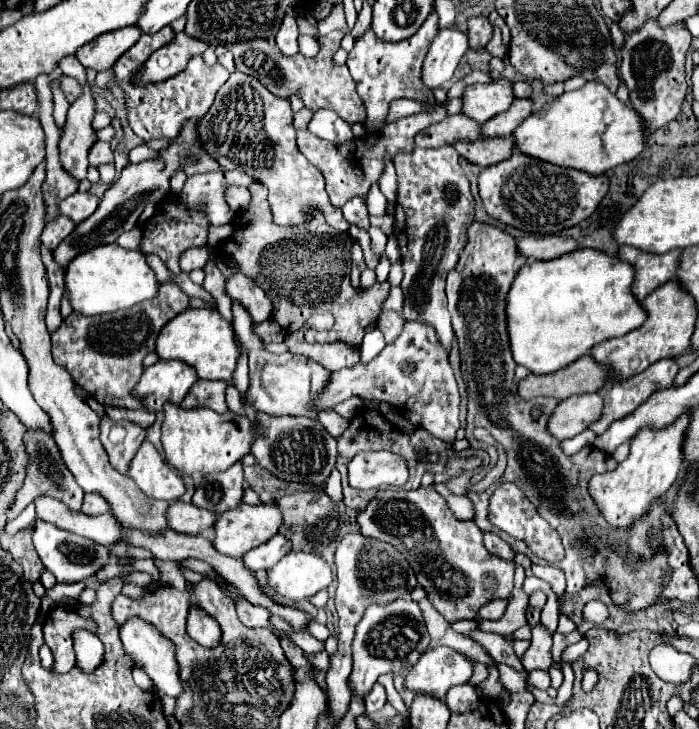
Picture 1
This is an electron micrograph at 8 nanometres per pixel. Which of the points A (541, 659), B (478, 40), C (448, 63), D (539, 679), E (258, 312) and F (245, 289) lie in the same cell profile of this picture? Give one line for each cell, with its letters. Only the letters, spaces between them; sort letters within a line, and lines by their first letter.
A
B
C
D
E F

